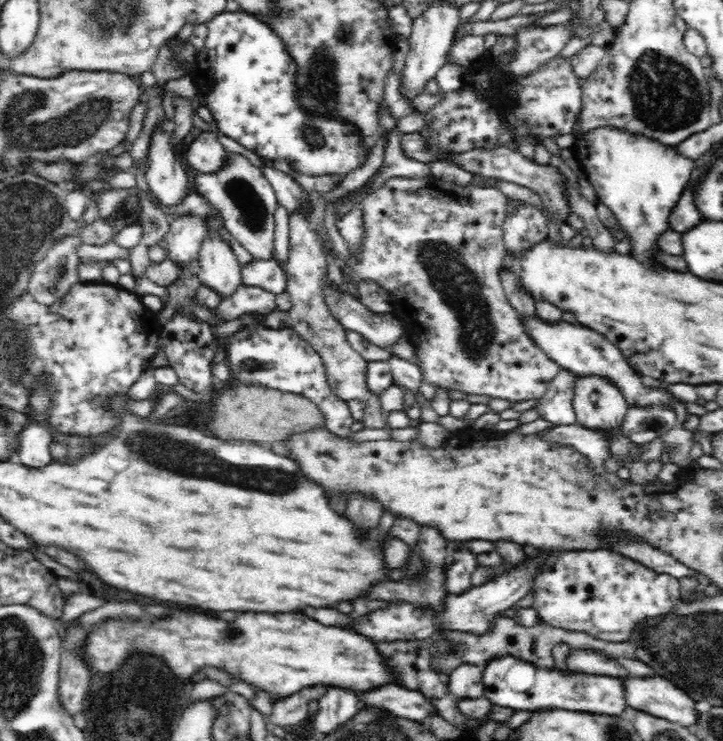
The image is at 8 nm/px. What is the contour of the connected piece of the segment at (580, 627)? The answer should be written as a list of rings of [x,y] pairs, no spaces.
[[[595,550],[595,551],[562,551],[548,555],[545,564],[541,567],[541,572],[534,578],[530,592],[533,594],[532,607],[537,611],[540,619],[553,627],[560,627],[570,632],[584,632],[597,640],[616,643],[630,643],[632,631],[638,625],[644,625],[645,621],[657,619],[666,613],[669,613],[674,606],[680,602],[680,584],[676,578],[668,574],[657,574],[654,570],[647,568],[640,562],[629,560],[625,555],[616,554],[613,551]]]

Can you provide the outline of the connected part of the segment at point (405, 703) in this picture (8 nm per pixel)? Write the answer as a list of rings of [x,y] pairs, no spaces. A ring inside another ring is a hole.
[[[386,685],[373,691],[366,691],[364,700],[371,708],[382,708],[420,724],[434,715],[440,715],[439,710],[424,694],[398,685]]]

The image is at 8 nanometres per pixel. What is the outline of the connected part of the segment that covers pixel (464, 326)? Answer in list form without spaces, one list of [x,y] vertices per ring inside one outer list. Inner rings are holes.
[[[391,178],[384,183],[379,189],[366,198],[366,210],[362,210],[364,217],[364,252],[362,258],[356,260],[352,256],[352,260],[348,264],[344,264],[344,272],[350,274],[350,278],[356,280],[373,280],[382,288],[385,288],[392,294],[394,300],[400,300],[398,304],[402,304],[402,308],[408,308],[410,312],[414,312],[412,324],[416,324],[413,329],[418,333],[418,340],[422,342],[422,346],[418,346],[416,350],[416,364],[420,367],[423,379],[435,386],[445,386],[449,390],[460,390],[466,394],[486,394],[492,398],[504,398],[504,400],[530,400],[530,398],[542,398],[553,378],[562,369],[558,363],[554,362],[540,347],[534,345],[533,339],[526,333],[525,326],[521,322],[521,314],[514,309],[509,300],[504,296],[504,287],[499,277],[499,272],[504,266],[506,260],[506,252],[503,241],[503,222],[506,220],[510,210],[518,208],[518,205],[511,204],[510,198],[504,196],[500,190],[496,188],[476,188],[472,184],[468,186],[458,186],[454,182],[448,182],[448,186],[442,180],[432,180],[432,178]],[[438,340],[458,340],[462,344],[436,344]]]

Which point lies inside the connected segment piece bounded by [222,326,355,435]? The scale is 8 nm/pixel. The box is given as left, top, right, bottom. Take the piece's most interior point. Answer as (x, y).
(281, 359)

